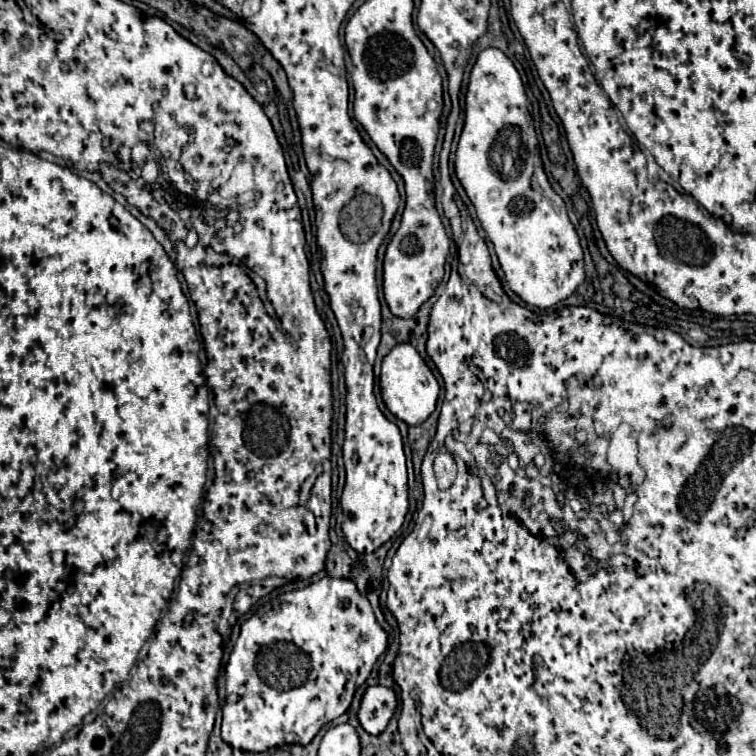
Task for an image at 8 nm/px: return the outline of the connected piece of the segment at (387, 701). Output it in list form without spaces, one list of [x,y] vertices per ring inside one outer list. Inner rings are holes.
[[[371,686],[367,688],[361,708],[359,708],[359,722],[361,726],[377,736],[383,734],[397,710],[397,694],[393,688],[387,686]]]

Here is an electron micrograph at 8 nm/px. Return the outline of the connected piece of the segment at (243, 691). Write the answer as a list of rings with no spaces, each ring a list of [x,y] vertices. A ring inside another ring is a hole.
[[[321,578],[313,584],[309,584],[307,588],[301,588],[301,590],[291,590],[287,594],[281,596],[283,602],[281,606],[265,612],[263,616],[259,614],[253,614],[243,626],[241,626],[241,634],[233,646],[233,652],[231,652],[231,658],[227,662],[227,668],[225,668],[225,678],[227,678],[227,700],[225,700],[225,706],[222,710],[222,724],[221,724],[221,737],[231,748],[235,750],[247,750],[247,752],[265,752],[267,748],[275,748],[275,746],[283,746],[283,744],[309,744],[315,734],[325,726],[329,724],[331,720],[339,718],[341,714],[345,714],[345,710],[349,708],[351,700],[353,700],[353,694],[355,690],[369,678],[377,658],[385,652],[387,648],[387,632],[379,626],[375,614],[373,614],[373,608],[369,604],[369,600],[365,596],[361,596],[357,592],[357,586],[347,580],[347,578]]]

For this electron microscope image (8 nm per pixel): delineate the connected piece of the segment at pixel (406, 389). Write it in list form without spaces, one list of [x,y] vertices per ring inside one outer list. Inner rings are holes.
[[[397,344],[385,358],[381,366],[381,398],[389,412],[409,426],[423,424],[435,410],[439,398],[439,382],[429,370],[427,362],[419,356],[413,344]]]

